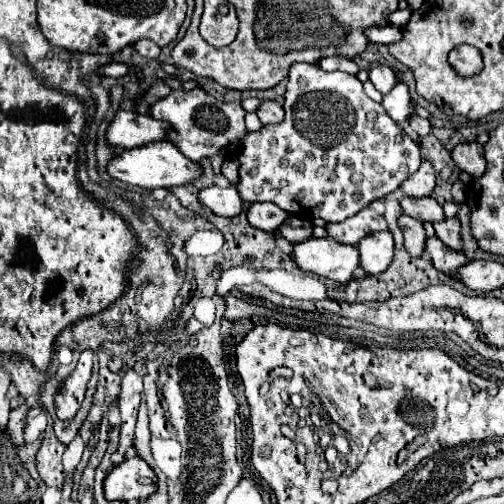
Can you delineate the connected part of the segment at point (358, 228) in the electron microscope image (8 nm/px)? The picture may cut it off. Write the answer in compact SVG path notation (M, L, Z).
M363 208L361 212L357 212L341 224L327 224L325 230L331 238L335 238L341 244L357 244L357 240L361 240L361 236L369 232L387 230L387 224L385 218L379 216L373 208Z

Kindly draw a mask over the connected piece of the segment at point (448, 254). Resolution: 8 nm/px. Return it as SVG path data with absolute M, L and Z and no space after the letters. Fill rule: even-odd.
M437 236L425 240L423 254L429 254L433 266L445 274L453 274L459 268L459 264L465 264L465 260L467 260L461 252L451 250L445 244L441 244L441 240L437 240Z

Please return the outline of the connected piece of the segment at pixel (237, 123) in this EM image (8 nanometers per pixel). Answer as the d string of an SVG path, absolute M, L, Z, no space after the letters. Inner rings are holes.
M199 86L189 92L173 90L167 98L157 100L149 108L149 114L157 120L165 120L171 124L167 132L167 140L177 148L181 148L181 152L193 162L209 158L219 150L227 150L229 154L237 152L241 136L247 132L245 110L241 108L239 102L229 102L229 104L221 102Z

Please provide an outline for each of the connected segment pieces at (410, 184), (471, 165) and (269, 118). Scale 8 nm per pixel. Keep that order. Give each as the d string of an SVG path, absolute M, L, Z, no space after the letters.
M421 160L421 166L417 172L413 172L403 184L401 190L407 196L429 196L435 188L435 170L429 160Z
M463 142L457 144L451 150L453 162L459 166L459 170L467 172L473 178L479 178L485 172L485 158L483 158L483 146L477 142Z
M261 100L257 108L257 116L263 124L277 124L283 120L283 108L277 100Z

